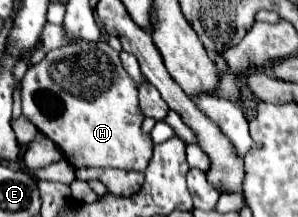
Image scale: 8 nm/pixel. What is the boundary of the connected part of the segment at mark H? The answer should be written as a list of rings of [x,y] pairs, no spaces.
[[[106,40],[68,44],[50,50],[40,64],[28,66],[22,78],[22,114],[60,148],[76,170],[120,168],[144,172],[152,158],[152,138],[142,132],[144,114],[138,106],[138,86],[124,70],[118,52],[112,50]]]

